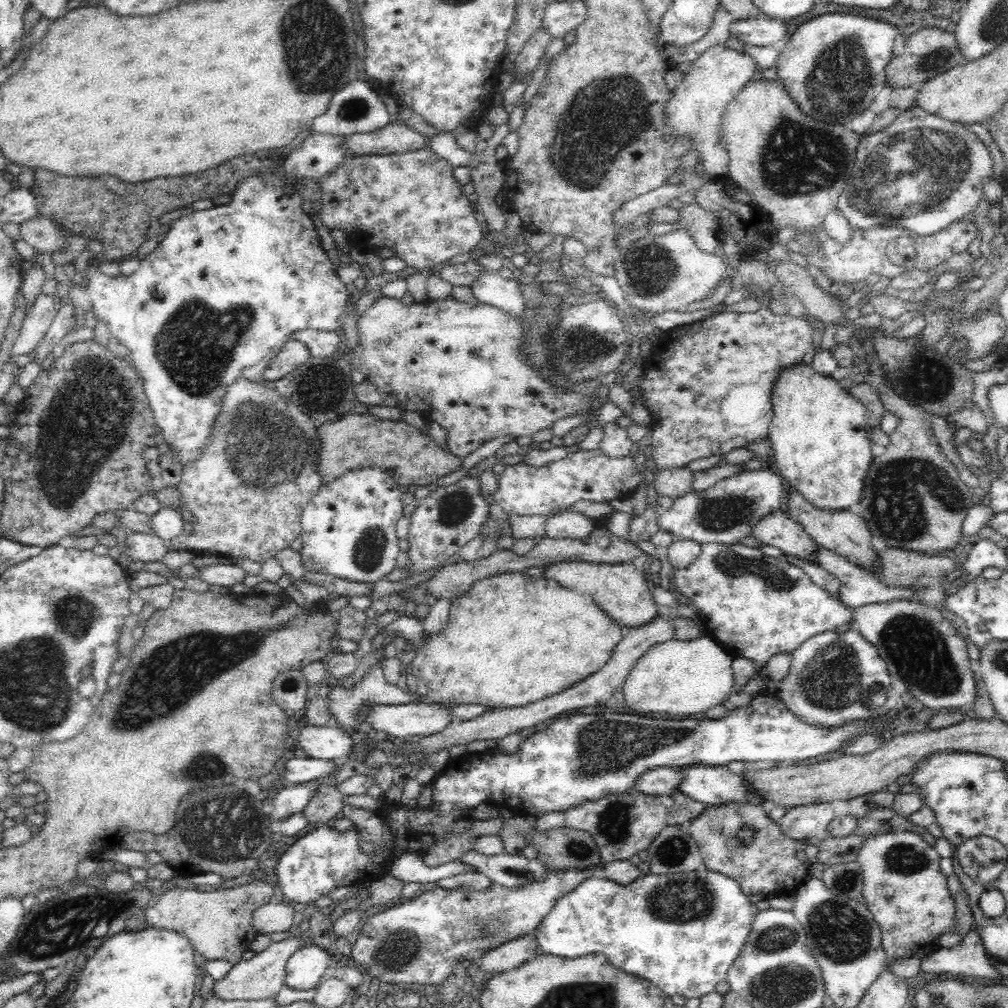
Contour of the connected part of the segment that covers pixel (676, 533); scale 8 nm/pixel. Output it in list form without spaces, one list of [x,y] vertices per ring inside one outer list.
[[[773,467],[757,471],[743,470],[718,481],[703,491],[690,490],[675,498],[671,508],[660,510],[657,515],[659,530],[670,532],[676,540],[694,541],[700,544],[738,543],[740,538],[750,536],[754,526],[764,516],[776,512],[784,496],[783,478]]]

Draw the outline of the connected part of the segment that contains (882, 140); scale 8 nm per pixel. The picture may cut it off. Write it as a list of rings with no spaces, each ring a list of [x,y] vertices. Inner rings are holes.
[[[914,106],[901,111],[885,130],[866,134],[858,144],[854,170],[834,209],[841,213],[852,229],[900,227],[918,236],[930,236],[976,210],[984,194],[981,179],[986,176],[996,179],[990,150],[976,135],[963,128],[960,123],[947,122],[938,115],[928,114],[922,108]]]

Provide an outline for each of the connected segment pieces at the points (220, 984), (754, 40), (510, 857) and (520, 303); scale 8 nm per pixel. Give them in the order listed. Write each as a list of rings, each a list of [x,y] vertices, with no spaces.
[[[309,930],[293,935],[290,939],[271,942],[270,945],[262,952],[256,953],[251,959],[240,959],[229,970],[226,976],[215,982],[213,997],[218,1000],[264,1000],[271,996],[277,995],[280,988],[285,984],[285,963],[295,950],[310,946],[313,944],[312,932]]]
[[[762,15],[733,21],[729,26],[729,31],[743,44],[772,46],[774,42],[780,42],[788,36],[784,22]]]
[[[472,848],[462,853],[458,860],[484,874],[490,882],[496,882],[506,888],[526,886],[526,883],[544,880],[548,872],[537,858],[528,859],[522,854],[502,853],[490,856]]]
[[[481,270],[470,285],[480,304],[501,308],[511,317],[519,318],[526,312],[526,304],[520,286],[514,277],[507,279],[497,272]]]

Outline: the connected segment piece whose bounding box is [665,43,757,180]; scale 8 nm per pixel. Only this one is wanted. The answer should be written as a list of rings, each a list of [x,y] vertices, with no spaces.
[[[724,43],[716,44],[704,50],[692,62],[691,69],[683,80],[670,92],[670,100],[666,102],[667,132],[673,136],[690,136],[693,145],[700,152],[700,159],[704,165],[705,175],[713,180],[730,179],[729,157],[722,149],[722,116],[724,116],[729,102],[732,101],[742,88],[750,82],[756,72],[756,61],[748,53],[728,48]]]

